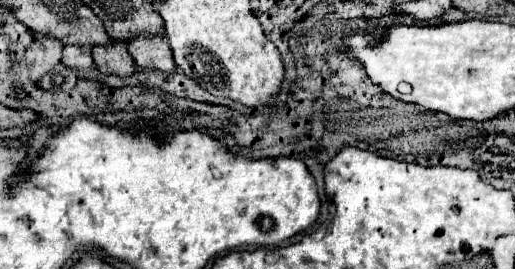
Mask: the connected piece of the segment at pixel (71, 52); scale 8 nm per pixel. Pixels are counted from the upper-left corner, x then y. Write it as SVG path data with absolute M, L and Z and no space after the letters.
M64 45L62 63L72 69L88 69L94 65L90 49L82 47L82 45Z

